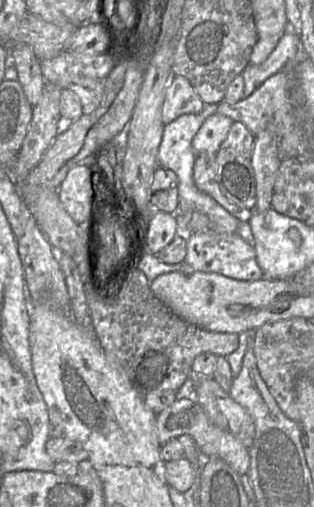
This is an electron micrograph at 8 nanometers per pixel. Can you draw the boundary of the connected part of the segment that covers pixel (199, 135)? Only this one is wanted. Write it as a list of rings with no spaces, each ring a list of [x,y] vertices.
[[[218,112],[207,117],[192,140],[197,154],[217,154],[234,121]]]

